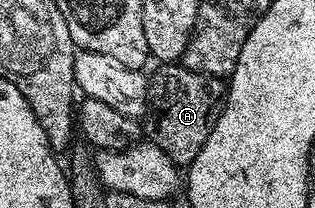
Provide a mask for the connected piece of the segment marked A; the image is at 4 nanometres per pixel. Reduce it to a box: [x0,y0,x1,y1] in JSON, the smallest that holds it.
[151,62,227,166]

